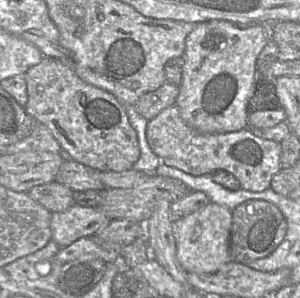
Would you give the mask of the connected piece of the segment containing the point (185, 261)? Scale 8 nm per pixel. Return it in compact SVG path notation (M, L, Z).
M210 202L204 208L174 221L177 260L187 273L210 274L230 261L232 211Z

